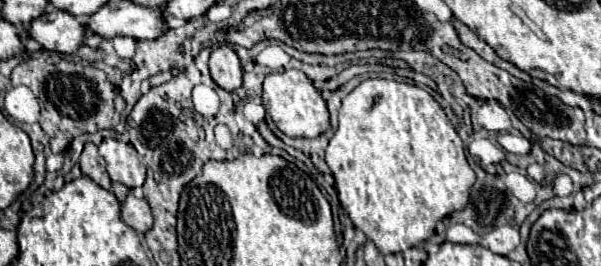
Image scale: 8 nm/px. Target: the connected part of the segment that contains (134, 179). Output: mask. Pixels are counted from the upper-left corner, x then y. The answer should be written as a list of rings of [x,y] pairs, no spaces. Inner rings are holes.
[[[104,139],[100,143],[100,155],[106,161],[106,169],[112,181],[118,181],[130,189],[144,183],[146,167],[130,143],[118,139]]]

